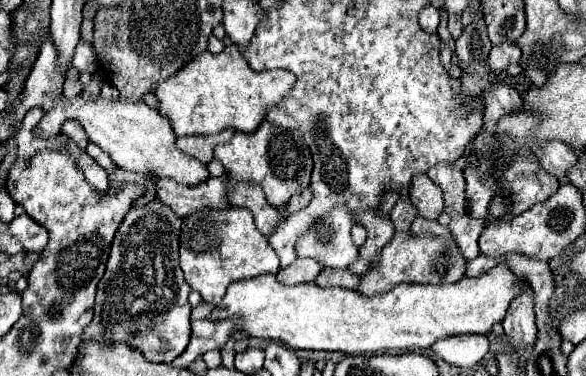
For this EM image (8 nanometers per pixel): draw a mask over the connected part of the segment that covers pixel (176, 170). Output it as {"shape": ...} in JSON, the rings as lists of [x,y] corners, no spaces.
{"shape":[[[75,96],[71,100],[57,98],[55,106],[45,112],[43,120],[39,122],[41,138],[53,138],[61,132],[61,124],[65,120],[79,120],[85,128],[91,142],[101,146],[111,160],[125,170],[153,176],[153,178],[173,178],[179,184],[185,186],[197,186],[209,178],[209,170],[199,160],[183,154],[179,148],[175,148],[175,132],[171,128],[169,118],[161,116],[159,110],[149,108],[143,102],[131,102],[131,100],[105,100],[101,96],[97,98],[83,98]]]}

